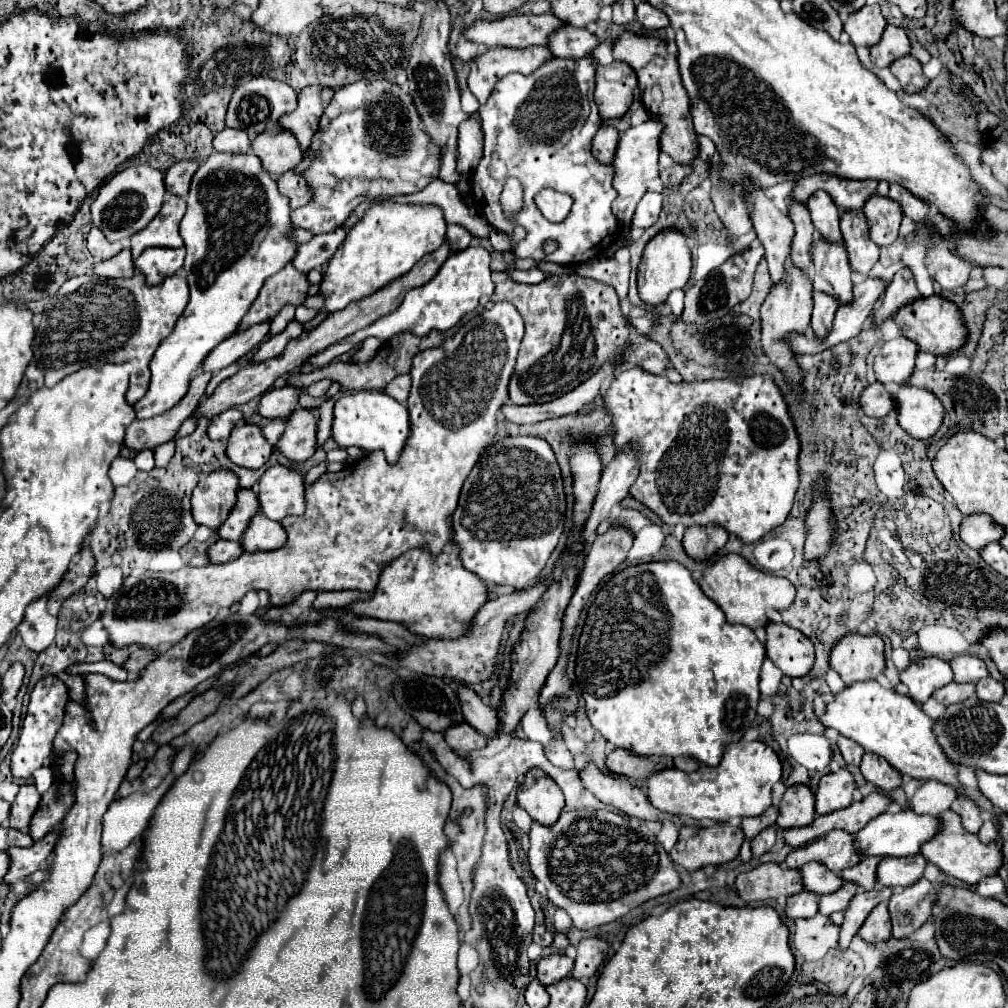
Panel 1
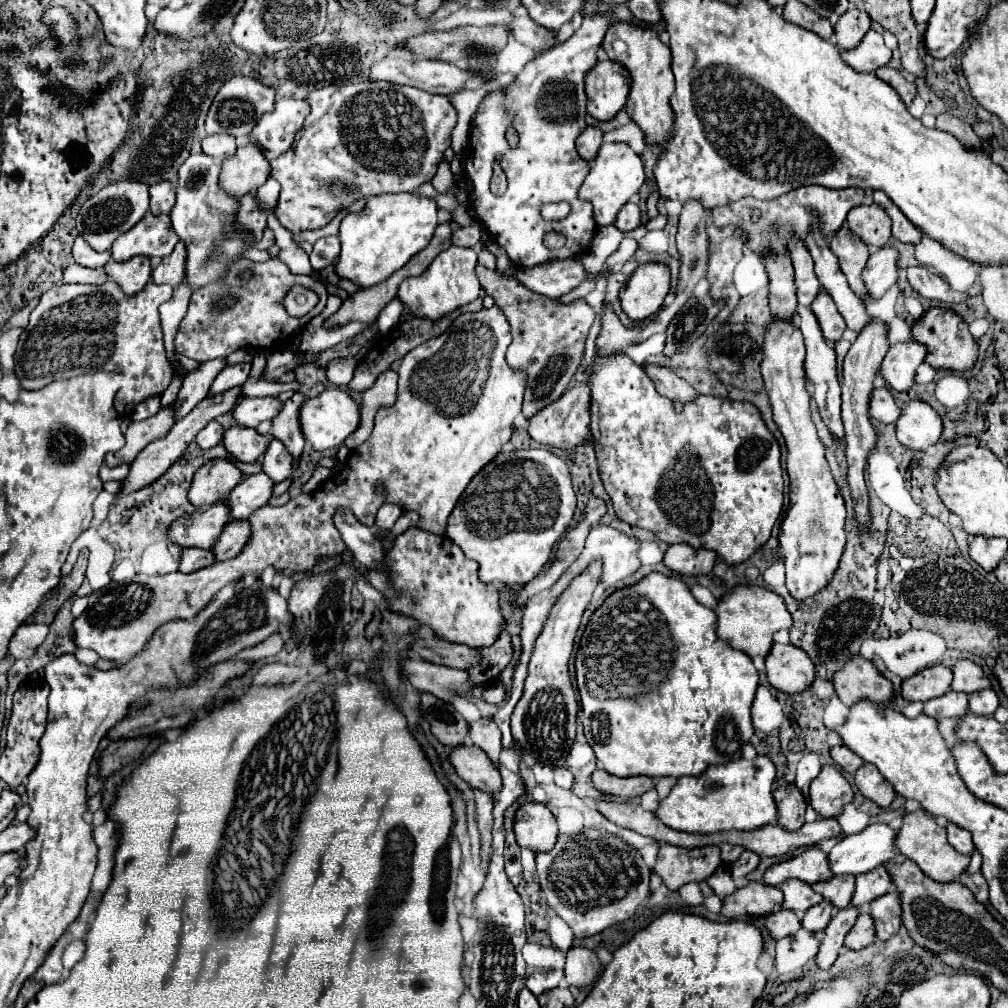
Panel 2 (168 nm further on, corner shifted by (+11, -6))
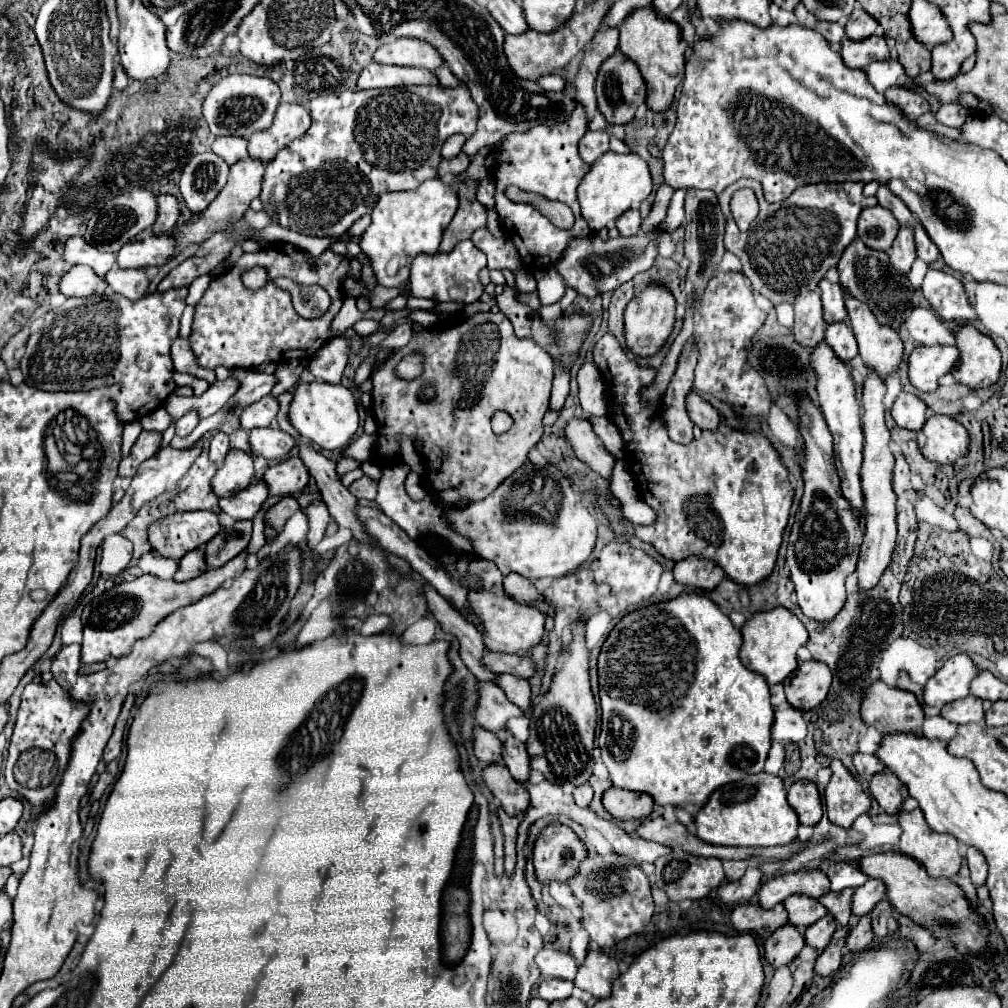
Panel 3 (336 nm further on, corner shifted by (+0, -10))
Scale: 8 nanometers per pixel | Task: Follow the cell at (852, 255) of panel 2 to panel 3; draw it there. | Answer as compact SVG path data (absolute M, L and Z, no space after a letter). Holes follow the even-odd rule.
M855 238L851 242L851 246L847 246L847 250L841 254L837 270L839 270L841 288L849 296L865 302L871 308L871 312L875 314L879 324L891 326L891 328L903 326L903 322L909 318L909 314L913 310L915 288L911 286L911 282L905 274L899 274L899 270L895 270L891 266L889 256L885 252L871 250L859 238Z

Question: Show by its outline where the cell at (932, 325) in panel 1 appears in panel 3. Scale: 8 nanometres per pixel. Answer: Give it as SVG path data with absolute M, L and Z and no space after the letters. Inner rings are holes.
M963 326L955 336L961 350L961 360L951 370L955 380L973 390L995 384L1001 374L1001 352L993 340L973 326Z

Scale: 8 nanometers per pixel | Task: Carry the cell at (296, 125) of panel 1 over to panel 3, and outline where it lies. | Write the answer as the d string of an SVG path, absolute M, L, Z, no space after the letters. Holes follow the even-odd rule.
M281 104L275 112L273 124L249 138L249 156L267 164L281 148L289 146L295 138L305 134L309 126L309 110L299 104Z

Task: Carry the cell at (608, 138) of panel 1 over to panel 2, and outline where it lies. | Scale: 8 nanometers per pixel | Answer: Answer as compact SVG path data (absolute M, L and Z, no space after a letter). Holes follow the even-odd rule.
M588 126L576 140L576 150L586 162L592 162L596 158L600 146L602 146L602 130L600 128Z

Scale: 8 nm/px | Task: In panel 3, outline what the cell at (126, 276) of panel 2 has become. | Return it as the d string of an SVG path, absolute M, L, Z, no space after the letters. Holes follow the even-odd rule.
M117 266L105 276L105 282L113 288L113 292L123 294L129 300L143 298L149 286L149 278L145 276L145 270L123 270Z

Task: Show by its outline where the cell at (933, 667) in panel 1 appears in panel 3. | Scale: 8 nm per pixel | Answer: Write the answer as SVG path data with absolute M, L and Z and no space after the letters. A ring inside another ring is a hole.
M967 654L951 656L925 684L923 700L929 706L945 706L969 696L969 684L977 674L975 662Z

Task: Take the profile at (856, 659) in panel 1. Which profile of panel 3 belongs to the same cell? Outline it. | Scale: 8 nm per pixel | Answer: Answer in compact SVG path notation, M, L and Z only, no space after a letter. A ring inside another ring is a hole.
M881 680L867 688L861 716L865 724L875 726L881 734L913 732L923 736L923 708L915 694L901 688L891 688Z

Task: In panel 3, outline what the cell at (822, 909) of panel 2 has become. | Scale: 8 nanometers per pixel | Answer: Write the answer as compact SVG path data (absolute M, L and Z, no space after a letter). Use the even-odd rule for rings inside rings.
M827 914L823 920L815 922L813 926L809 926L805 930L805 944L811 946L811 948L815 948L817 952L821 952L829 944L835 928L837 928L837 924L835 924L833 916Z

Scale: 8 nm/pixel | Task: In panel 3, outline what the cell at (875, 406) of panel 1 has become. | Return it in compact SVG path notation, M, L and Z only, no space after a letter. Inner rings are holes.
M901 392L899 398L895 400L893 404L893 420L901 426L901 428L907 428L907 430L915 430L919 432L923 428L923 424L927 422L927 404L923 400L919 400L917 396L913 394L907 394L907 392Z

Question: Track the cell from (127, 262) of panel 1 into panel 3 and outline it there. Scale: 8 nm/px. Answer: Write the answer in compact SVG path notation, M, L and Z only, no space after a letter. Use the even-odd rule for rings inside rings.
M71 266L59 280L59 292L65 298L87 298L91 294L103 294L107 288L107 284L103 282L103 278L99 278L89 266Z

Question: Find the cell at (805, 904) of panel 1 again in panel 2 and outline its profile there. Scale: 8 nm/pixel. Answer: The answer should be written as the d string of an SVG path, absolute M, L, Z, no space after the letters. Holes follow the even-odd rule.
M780 910L780 912L768 916L766 928L770 930L772 938L780 940L780 938L784 938L784 936L796 934L796 930L800 928L800 918L798 918L796 912L792 912L792 910Z

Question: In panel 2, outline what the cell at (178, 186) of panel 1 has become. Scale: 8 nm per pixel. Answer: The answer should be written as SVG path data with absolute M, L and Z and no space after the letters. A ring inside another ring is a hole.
M158 182L150 186L150 212L152 214L168 214L176 202L176 192L168 182Z

